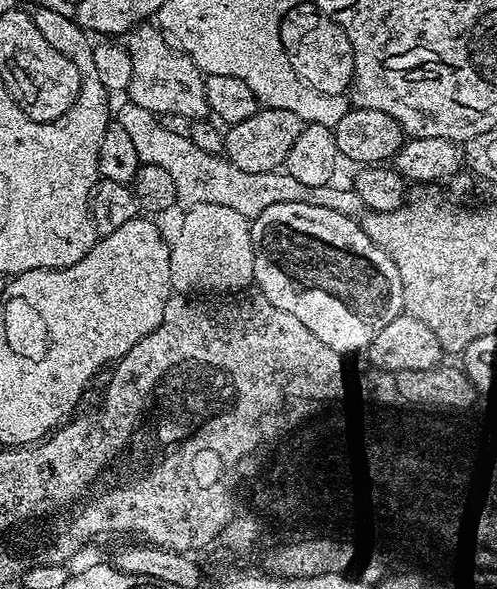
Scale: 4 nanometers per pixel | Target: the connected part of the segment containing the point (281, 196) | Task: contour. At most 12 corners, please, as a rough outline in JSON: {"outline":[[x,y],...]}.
{"outline":[[114,113],[142,162],[168,169],[177,204],[232,207],[252,221],[276,204],[367,212],[352,187],[246,173],[159,116]]}

